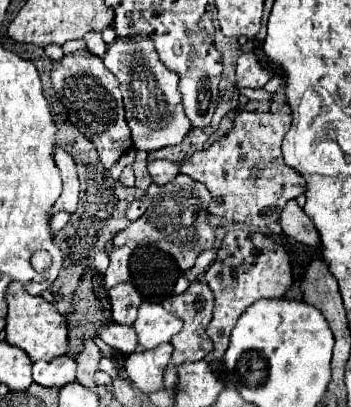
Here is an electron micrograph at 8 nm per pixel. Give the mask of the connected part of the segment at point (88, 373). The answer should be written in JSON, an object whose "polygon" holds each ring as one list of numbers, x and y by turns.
{"polygon":[[92,339,84,341,84,349,76,355,76,363,78,363,78,383,96,389,94,385,94,373,98,369,98,361,100,361,100,349,94,345]]}

